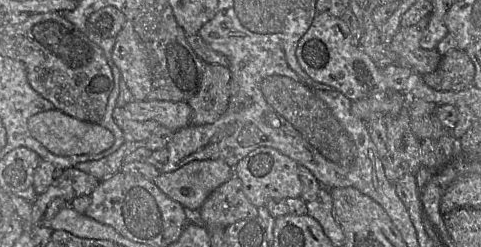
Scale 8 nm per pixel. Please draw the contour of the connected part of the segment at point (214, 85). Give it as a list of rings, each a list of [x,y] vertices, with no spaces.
[[[206,64],[199,92],[187,104],[191,108],[190,125],[216,122],[228,109],[231,72],[226,66]]]

